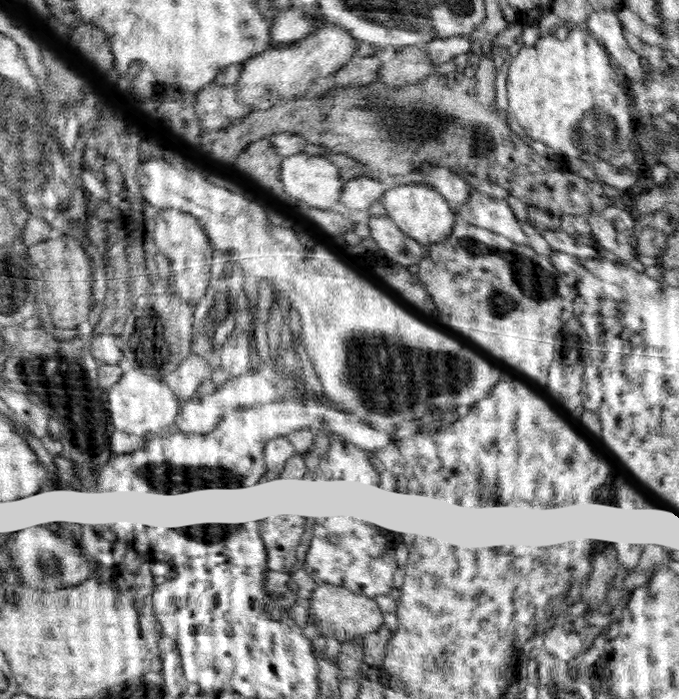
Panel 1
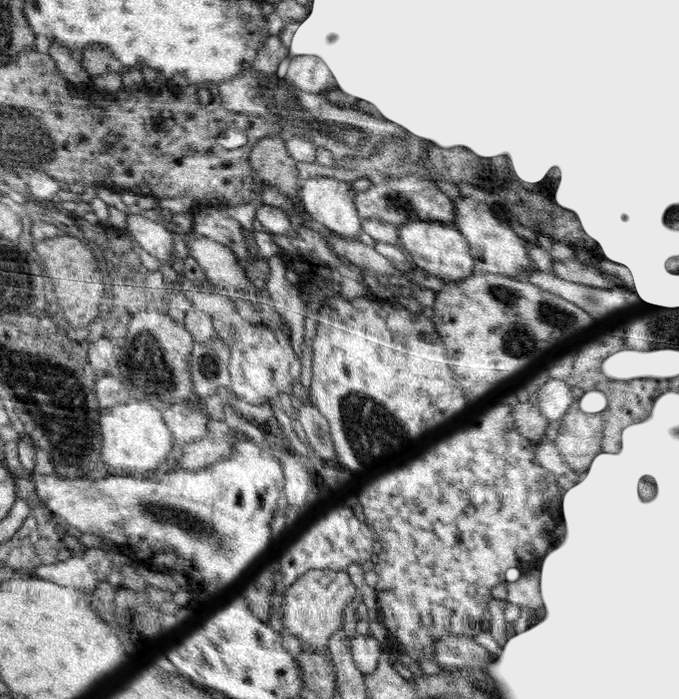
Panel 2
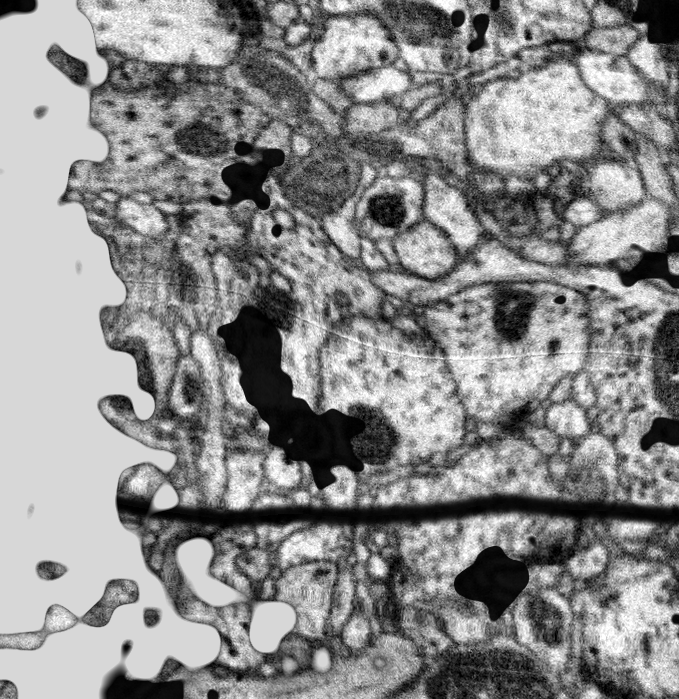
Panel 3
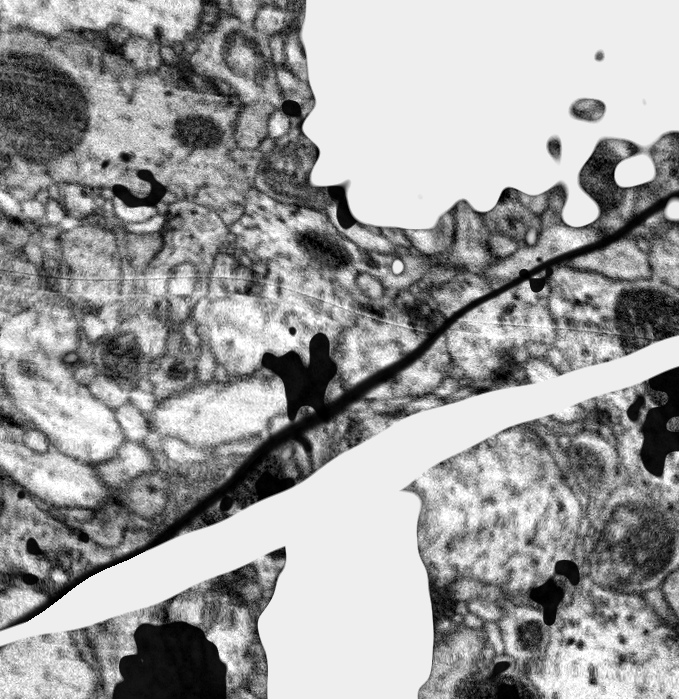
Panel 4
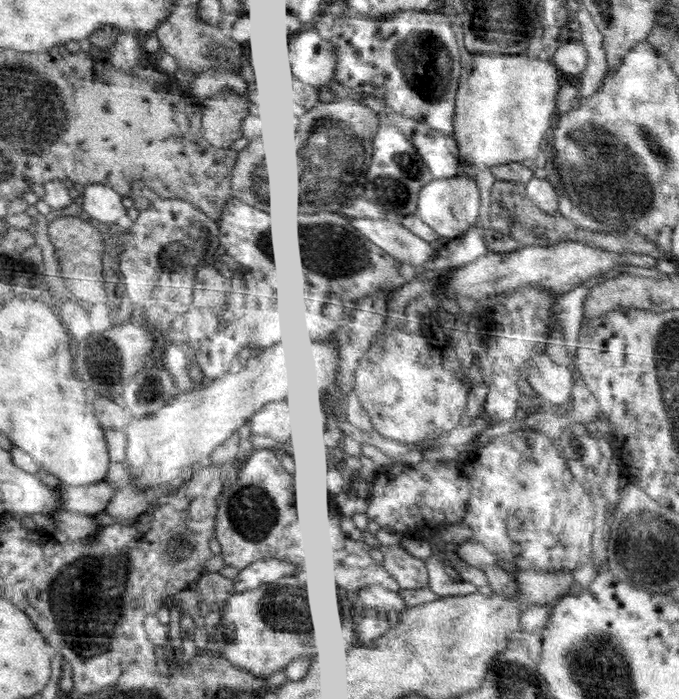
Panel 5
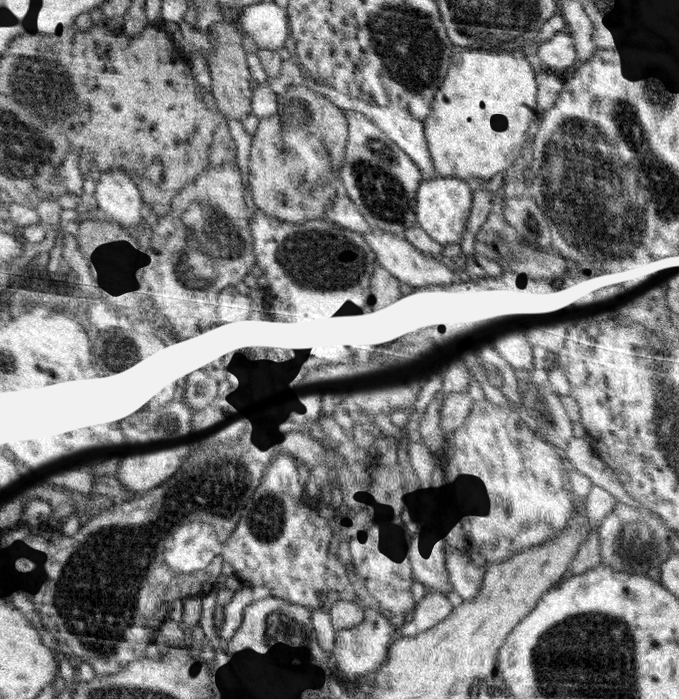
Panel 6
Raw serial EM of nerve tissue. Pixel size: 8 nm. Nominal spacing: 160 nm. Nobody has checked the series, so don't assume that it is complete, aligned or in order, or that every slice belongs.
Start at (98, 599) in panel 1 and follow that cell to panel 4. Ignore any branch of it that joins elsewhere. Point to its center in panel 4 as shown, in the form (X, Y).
(33, 669)

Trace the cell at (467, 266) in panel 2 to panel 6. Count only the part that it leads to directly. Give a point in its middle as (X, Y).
(442, 210)

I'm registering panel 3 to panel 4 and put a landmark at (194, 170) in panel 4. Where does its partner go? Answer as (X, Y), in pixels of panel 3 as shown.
(200, 175)

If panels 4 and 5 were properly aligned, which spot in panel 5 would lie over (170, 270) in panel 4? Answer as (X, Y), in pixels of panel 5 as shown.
(147, 277)

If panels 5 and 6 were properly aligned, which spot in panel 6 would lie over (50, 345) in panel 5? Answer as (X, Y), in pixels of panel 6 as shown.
(72, 340)

